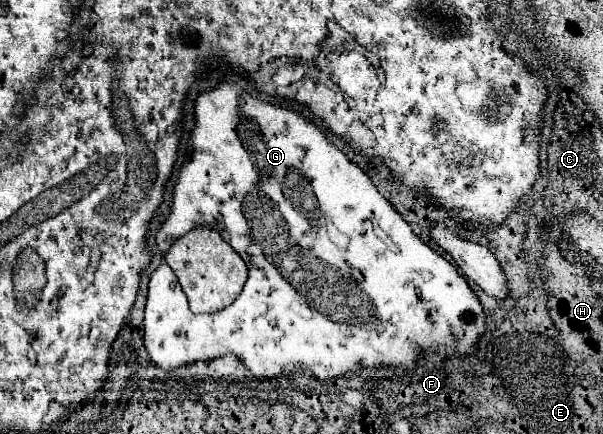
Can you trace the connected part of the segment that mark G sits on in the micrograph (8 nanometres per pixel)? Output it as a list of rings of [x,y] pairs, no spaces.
[[[226,82],[210,92],[202,92],[196,100],[196,126],[192,130],[190,140],[192,160],[184,162],[180,170],[180,178],[174,188],[174,204],[170,218],[164,222],[160,232],[156,234],[156,244],[160,250],[170,250],[172,242],[178,240],[182,234],[190,232],[194,226],[210,226],[212,230],[218,230],[222,240],[230,242],[230,246],[244,258],[248,264],[250,276],[242,290],[242,294],[236,298],[236,302],[228,308],[224,308],[218,314],[192,314],[188,308],[186,294],[182,292],[182,286],[174,272],[168,268],[168,264],[160,264],[160,268],[152,274],[148,284],[148,304],[146,304],[146,318],[144,318],[144,344],[148,350],[150,360],[160,366],[162,370],[176,370],[186,364],[194,364],[198,360],[216,360],[226,354],[236,354],[244,368],[250,372],[256,380],[274,380],[278,376],[292,378],[298,372],[308,372],[312,378],[316,378],[322,384],[328,384],[344,374],[354,374],[362,368],[382,368],[392,366],[396,368],[396,374],[406,374],[418,366],[420,354],[426,350],[436,352],[440,358],[450,356],[466,356],[474,354],[478,348],[478,342],[482,334],[486,332],[486,314],[478,300],[478,296],[470,290],[466,278],[458,274],[458,270],[444,260],[438,252],[434,252],[430,246],[426,246],[410,228],[410,224],[392,208],[392,204],[376,190],[372,180],[356,166],[352,164],[338,148],[334,148],[324,132],[320,132],[310,120],[300,116],[294,110],[286,110],[282,106],[274,106],[268,102],[254,100],[244,90],[236,88],[234,84]]]

